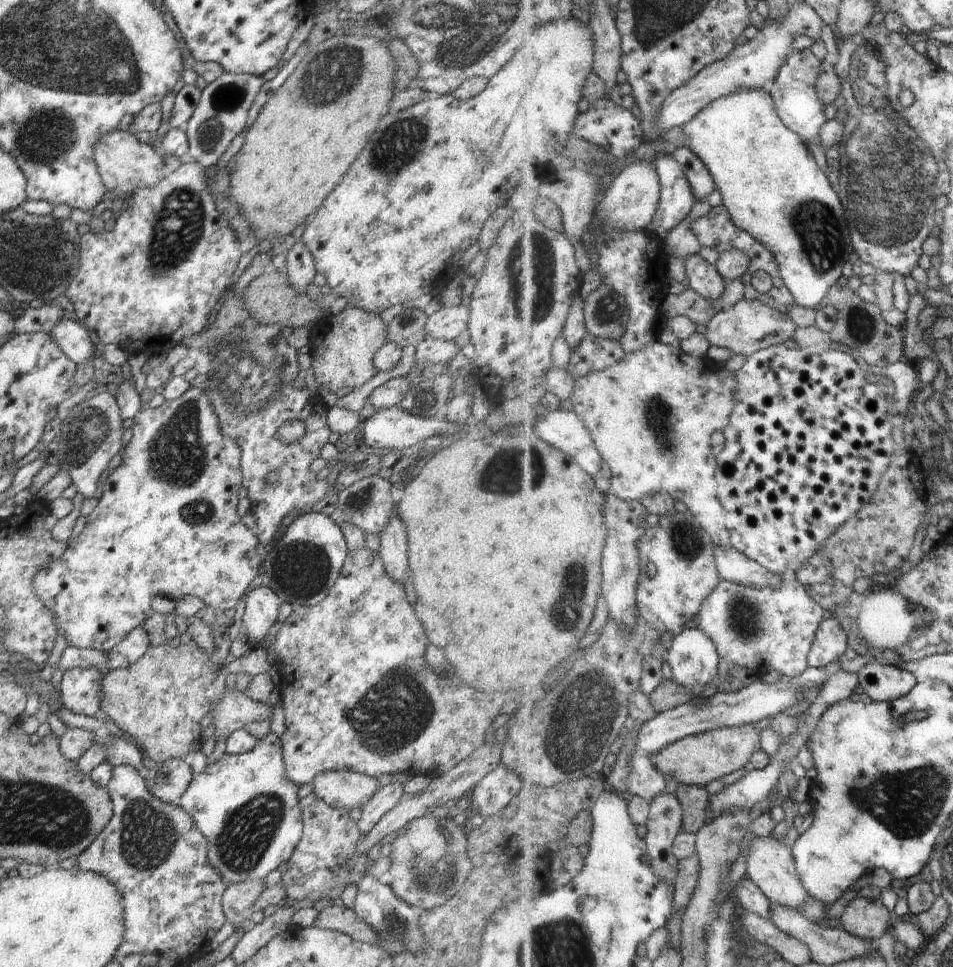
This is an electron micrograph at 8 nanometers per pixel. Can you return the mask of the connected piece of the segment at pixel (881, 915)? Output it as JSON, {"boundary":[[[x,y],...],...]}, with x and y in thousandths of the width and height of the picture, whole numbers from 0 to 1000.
{"boundary":[[[900,927],[888,938],[884,957],[898,968],[921,974],[930,964],[937,964],[939,949],[924,930]]]}

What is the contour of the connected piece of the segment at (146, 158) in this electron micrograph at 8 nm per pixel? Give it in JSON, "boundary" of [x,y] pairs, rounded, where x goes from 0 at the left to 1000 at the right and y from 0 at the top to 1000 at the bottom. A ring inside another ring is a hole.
{"boundary":[[[120,135],[105,144],[98,155],[104,181],[113,198],[124,199],[159,194],[170,182],[173,171],[169,159],[156,148],[149,148],[134,135]]]}

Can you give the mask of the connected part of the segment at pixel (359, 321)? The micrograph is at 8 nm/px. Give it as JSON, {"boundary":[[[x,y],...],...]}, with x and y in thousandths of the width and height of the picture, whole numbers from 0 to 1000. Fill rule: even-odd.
{"boundary":[[[369,316],[369,321],[359,323],[355,327],[342,327],[336,333],[331,333],[327,343],[324,343],[327,362],[329,362],[329,389],[335,398],[341,399],[346,405],[353,405],[361,399],[374,401],[384,397],[395,389],[391,372],[396,362],[406,354],[405,336],[399,326],[376,321]],[[365,327],[365,329],[363,329]]]}

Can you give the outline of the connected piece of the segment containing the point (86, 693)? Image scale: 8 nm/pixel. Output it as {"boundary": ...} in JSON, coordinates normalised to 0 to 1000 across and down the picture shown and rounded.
{"boundary":[[[80,690],[66,694],[63,724],[73,736],[99,740],[105,733],[106,705],[111,696],[100,691]]]}

